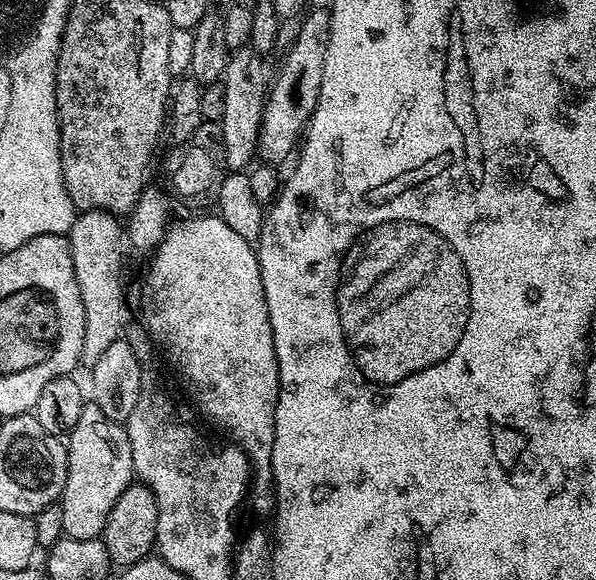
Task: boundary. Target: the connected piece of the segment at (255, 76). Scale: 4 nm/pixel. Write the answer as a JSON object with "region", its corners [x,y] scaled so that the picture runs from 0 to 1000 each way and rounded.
{"region":[[[418,78],[391,88],[379,112],[379,122],[369,136],[376,152],[376,200],[369,212],[372,238],[369,257],[376,279],[388,295],[399,297],[424,274],[433,253],[433,228],[440,212],[440,195],[446,178],[446,162],[453,155],[455,129],[446,128],[446,105],[441,95]]]}

